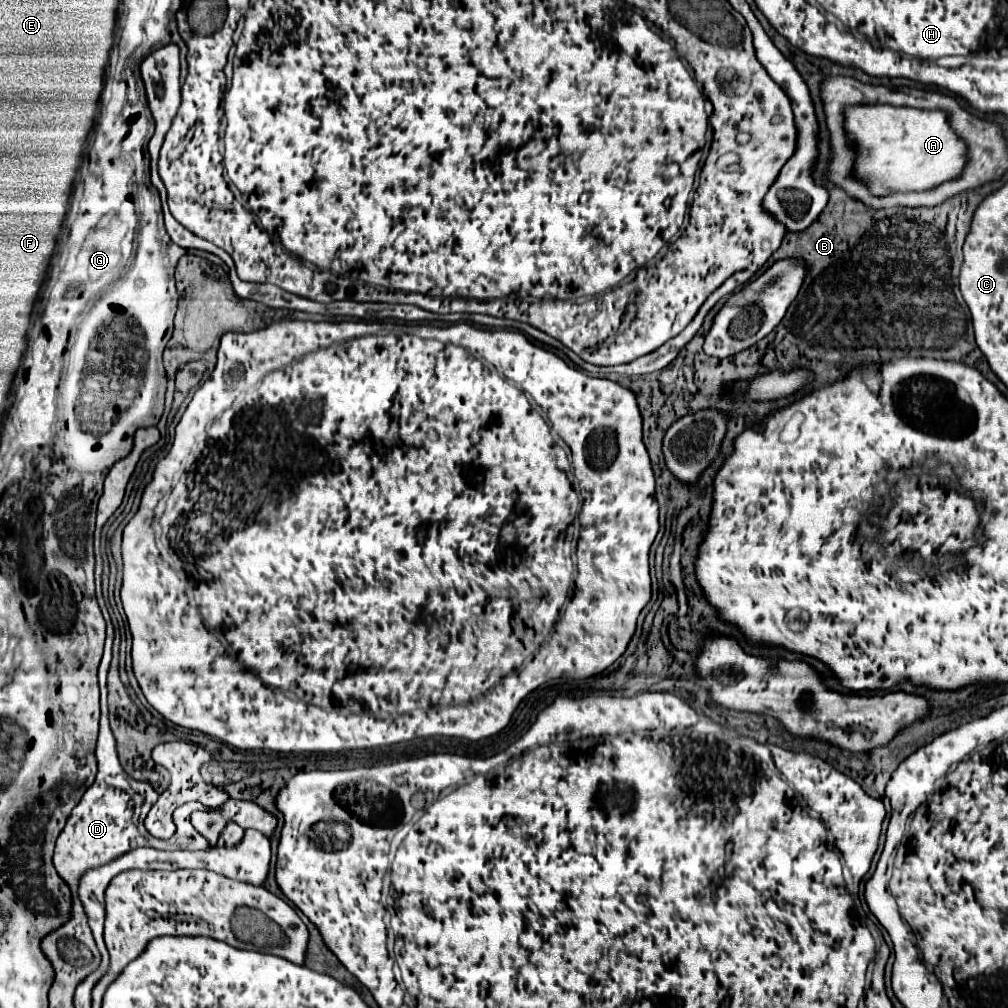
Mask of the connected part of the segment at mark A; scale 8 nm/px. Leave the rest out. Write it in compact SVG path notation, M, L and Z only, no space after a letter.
M859 105L845 111L845 125L859 147L853 175L867 181L873 195L929 189L957 177L965 165L965 143L949 129L945 111Z

